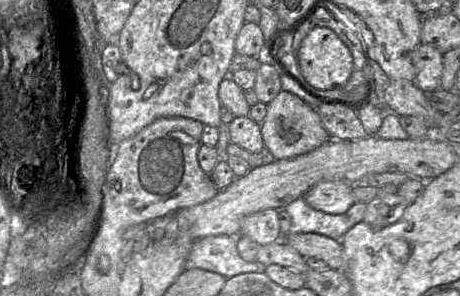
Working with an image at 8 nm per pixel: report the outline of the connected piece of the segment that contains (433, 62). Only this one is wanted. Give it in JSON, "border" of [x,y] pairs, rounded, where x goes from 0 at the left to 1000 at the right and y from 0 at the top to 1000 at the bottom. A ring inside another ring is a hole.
{"border":[[[911,149],[893,186],[902,226],[902,284],[922,311],[941,311],[959,301],[963,240],[963,182],[943,155]]]}

